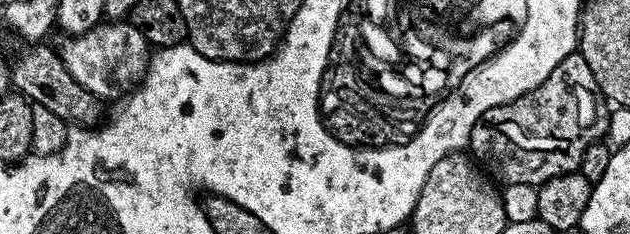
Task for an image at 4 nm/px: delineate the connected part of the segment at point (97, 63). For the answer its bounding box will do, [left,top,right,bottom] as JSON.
[60,20,152,100]

